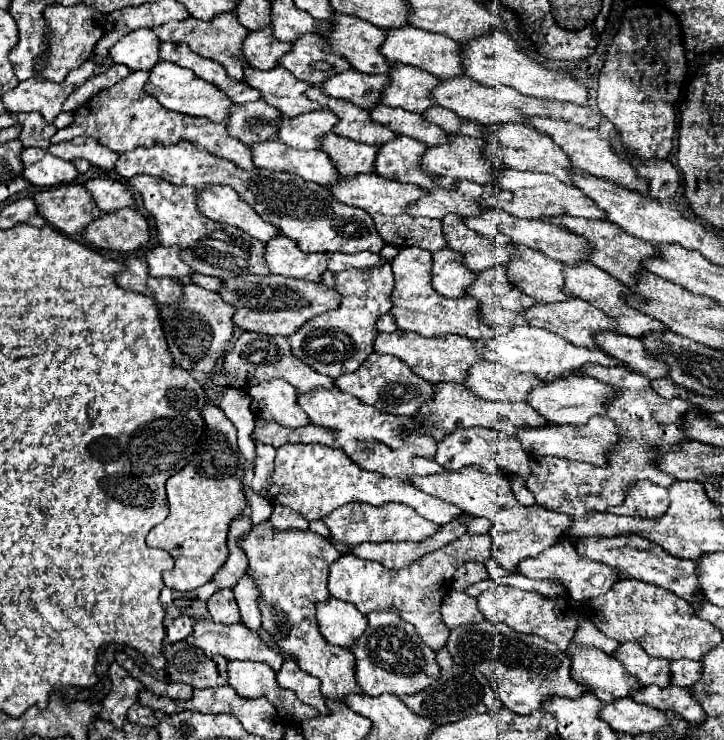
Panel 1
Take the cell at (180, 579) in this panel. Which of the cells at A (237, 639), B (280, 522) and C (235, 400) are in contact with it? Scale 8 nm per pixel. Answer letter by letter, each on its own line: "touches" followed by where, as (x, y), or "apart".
A: apart
B: apart
C: touches (236, 433)

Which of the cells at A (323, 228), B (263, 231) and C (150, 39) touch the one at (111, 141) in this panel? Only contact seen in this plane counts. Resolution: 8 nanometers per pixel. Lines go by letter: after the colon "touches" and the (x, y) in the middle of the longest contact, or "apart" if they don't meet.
A: touches (196, 147)
B: apart
C: touches (139, 70)

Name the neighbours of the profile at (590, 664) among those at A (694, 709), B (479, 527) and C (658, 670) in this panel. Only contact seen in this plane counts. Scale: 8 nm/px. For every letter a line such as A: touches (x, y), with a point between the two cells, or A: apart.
A: touches (634, 690)
B: apart
C: touches (626, 670)

